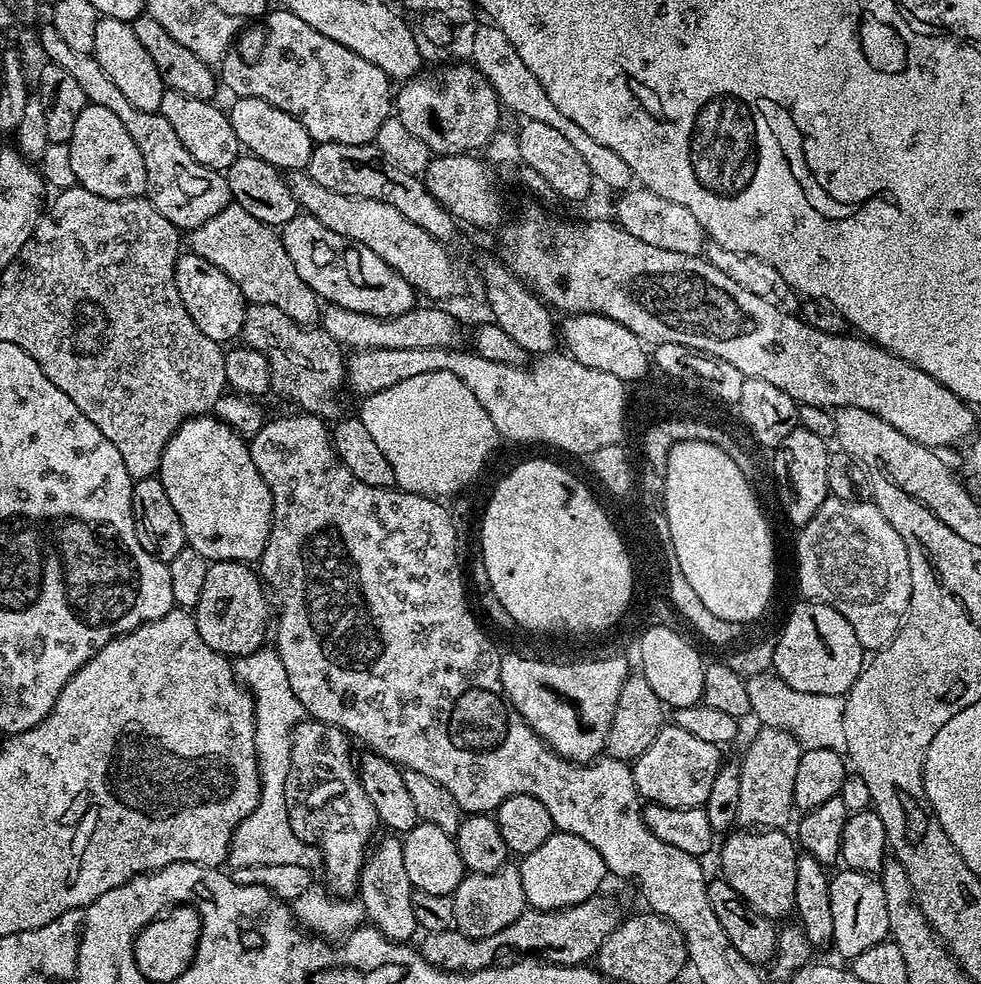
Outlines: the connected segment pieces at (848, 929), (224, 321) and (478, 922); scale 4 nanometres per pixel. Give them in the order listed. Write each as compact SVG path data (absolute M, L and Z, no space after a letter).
M840 870L837 876L835 873L831 877L831 881L830 914L834 917L834 948L845 958L851 958L889 939L890 918L886 914L886 894L879 879L866 872Z
M188 250L176 260L174 282L190 318L194 318L194 326L198 326L198 330L202 330L206 338L227 342L239 337L246 301L238 286L234 286L234 282L222 269Z
M512 862L503 864L496 872L468 872L451 898L454 906L452 923L457 932L470 938L498 934L502 926L510 926L510 922L517 920L526 911L520 870Z

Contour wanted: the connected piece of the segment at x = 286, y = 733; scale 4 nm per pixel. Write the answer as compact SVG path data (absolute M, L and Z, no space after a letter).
M265 646L251 652L248 656L238 656L234 660L234 671L237 680L248 689L254 702L254 746L256 747L256 761L260 764L260 797L258 806L238 822L234 830L232 840L228 844L227 859L236 868L316 868L322 864L319 848L307 844L302 838L294 834L290 826L290 818L286 810L286 798L284 797L285 769L276 763L287 762L292 758L292 730L297 723L305 719L306 713L302 702L294 694L290 686L290 677L286 674L286 666L282 666L282 658L271 647Z

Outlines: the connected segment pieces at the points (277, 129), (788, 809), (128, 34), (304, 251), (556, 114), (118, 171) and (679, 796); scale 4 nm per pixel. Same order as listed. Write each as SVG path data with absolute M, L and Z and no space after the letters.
M237 96L231 102L232 108L227 109L230 126L234 126L234 134L238 134L238 142L245 153L262 158L281 170L307 169L314 142L298 118L286 114L286 110L278 110L278 106L270 106L270 102L262 98Z
M761 727L760 733L748 744L744 760L739 761L742 783L738 789L738 818L736 824L745 829L780 830L794 813L794 774L798 770L799 742L782 729Z
M100 16L94 26L94 46L91 53L95 56L98 66L106 70L106 78L110 78L110 82L114 82L118 90L122 90L130 106L143 112L159 112L162 106L162 94L166 91L162 74L158 74L158 66L154 66L142 42L138 42L129 21Z
M298 214L290 223L283 225L282 239L286 246L286 254L290 254L290 262L294 262L294 270L298 270L302 282L314 290L321 301L336 304L348 312L358 312L361 316L373 318L391 318L406 314L418 300L418 293L406 278L402 278L393 268L386 266L374 250L351 240L342 238L342 234L334 234L334 230L326 230L320 220L307 214Z
M494 26L487 27L480 28L473 34L470 60L476 69L488 79L490 86L494 86L501 105L507 111L509 108L510 111L517 112L524 120L546 122L546 126L558 130L558 134L564 135L572 143L574 151L584 159L586 166L590 166L593 177L599 183L601 180L602 183L616 188L615 190L627 189L633 183L634 177L630 166L626 166L624 159L618 154L614 154L614 150L610 150L610 146L602 146L602 142L590 138L590 134L586 134L586 130L582 130L582 126L578 126L578 122L566 118L566 114L562 114L558 110L558 106L554 106L554 102L550 102L550 98L546 98L546 90L542 90L542 82L538 82L538 78L534 78L534 74L530 74L526 62L522 62L522 58L518 58L518 50L514 50L514 46L510 46L510 38L506 38L506 34L502 34L502 30L498 30Z
M85 103L78 122L74 122L74 134L67 146L76 184L90 190L90 194L117 200L147 193L146 162L142 162L142 153L134 146L134 138L130 138L126 126L122 126L122 121L106 110L106 106Z
M665 726L650 742L646 754L642 754L632 764L632 777L636 791L647 803L661 804L671 808L699 808L710 794L710 782L718 774L722 763L721 745L701 742L694 734L675 726Z

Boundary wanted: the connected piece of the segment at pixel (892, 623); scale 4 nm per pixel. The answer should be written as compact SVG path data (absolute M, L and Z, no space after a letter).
M831 498L824 501L822 507L814 514L814 518L810 518L810 522L803 525L799 532L800 537L796 540L796 576L800 579L801 592L799 595L810 600L816 600L820 604L828 604L834 610L838 610L838 614L842 614L842 618L846 618L846 622L850 622L850 626L854 626L854 634L858 634L858 642L865 650L879 650L887 646L896 637L904 614L908 610L910 594L912 593L910 554L906 550L906 542L902 542L902 534L898 534L898 530L894 530L894 526L890 526L890 522L886 522L884 515L876 509L875 503L864 500L834 500Z

